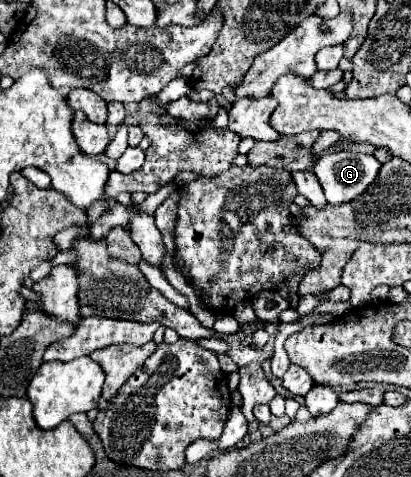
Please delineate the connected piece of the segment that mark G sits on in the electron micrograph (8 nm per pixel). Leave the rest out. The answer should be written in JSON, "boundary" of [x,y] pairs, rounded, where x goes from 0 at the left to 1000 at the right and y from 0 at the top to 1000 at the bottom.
{"boundary":[[[820,319],[786,323],[762,365],[776,373],[800,428],[839,428],[878,411],[922,369],[927,340],[912,327]]]}

